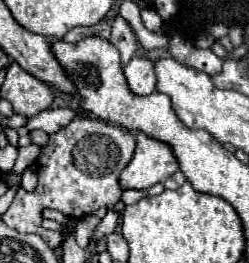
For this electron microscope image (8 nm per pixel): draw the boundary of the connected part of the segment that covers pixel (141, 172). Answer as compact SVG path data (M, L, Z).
M140 131L136 133L136 143L134 157L120 175L122 189L146 189L156 183L164 183L180 169L168 143L152 139Z

